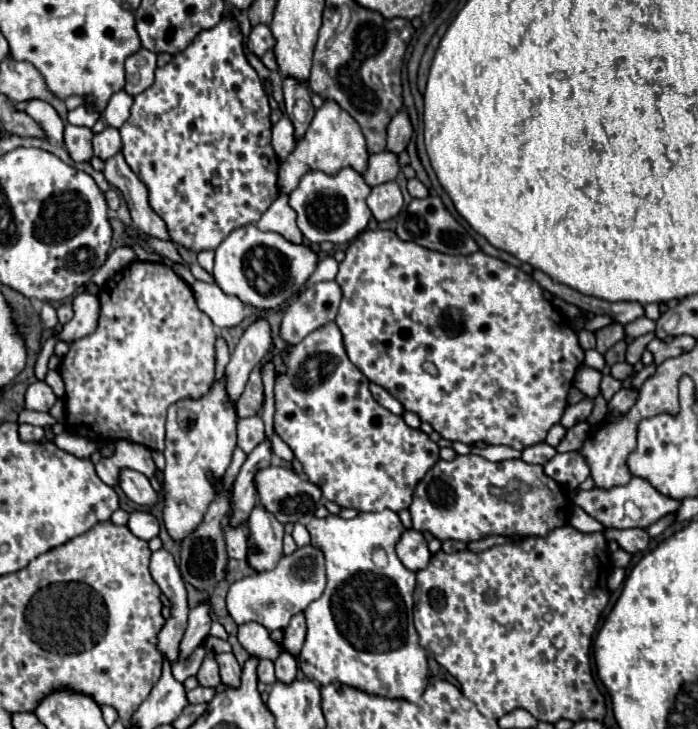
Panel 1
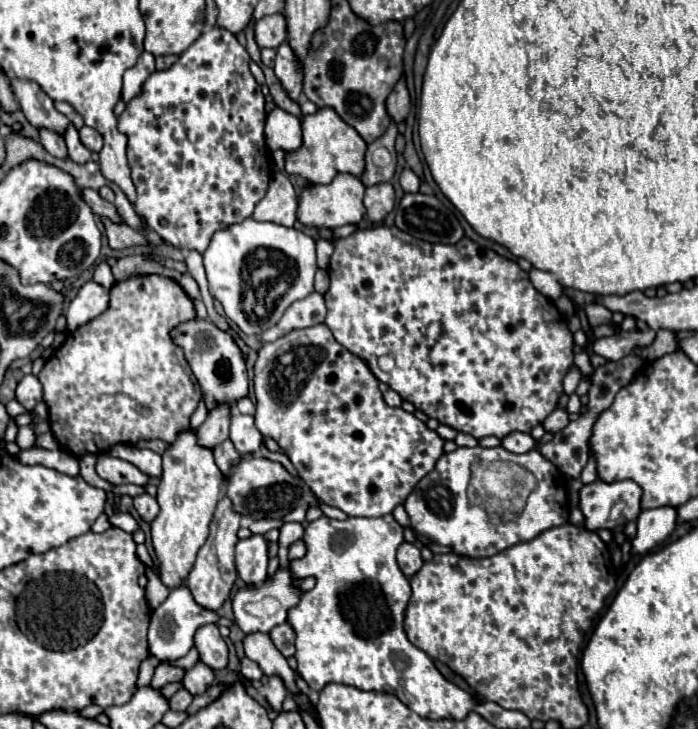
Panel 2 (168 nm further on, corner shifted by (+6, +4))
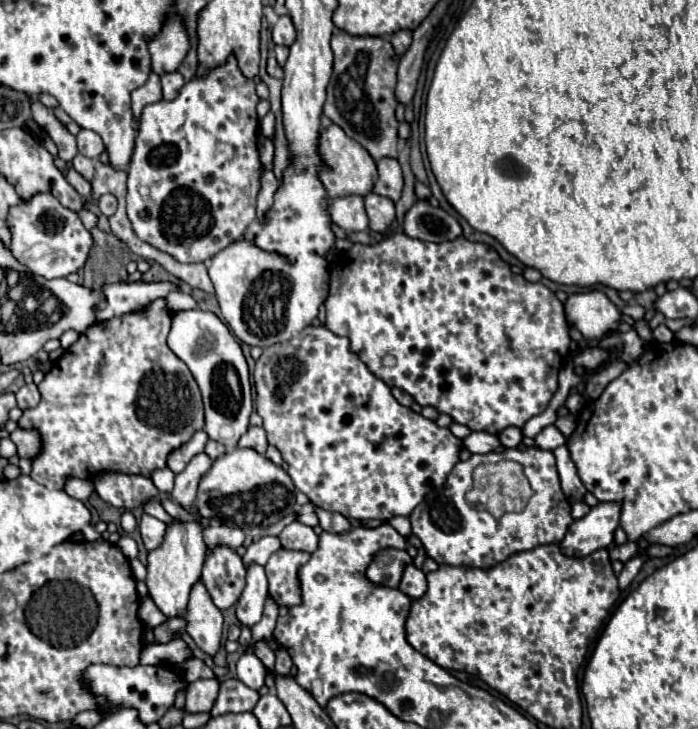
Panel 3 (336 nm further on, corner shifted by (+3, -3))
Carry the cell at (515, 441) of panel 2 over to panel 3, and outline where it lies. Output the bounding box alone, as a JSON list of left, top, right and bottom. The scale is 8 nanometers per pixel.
[499,426,523,448]

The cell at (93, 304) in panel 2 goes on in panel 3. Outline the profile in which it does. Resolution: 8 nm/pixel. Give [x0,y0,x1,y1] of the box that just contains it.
[95,282,179,322]

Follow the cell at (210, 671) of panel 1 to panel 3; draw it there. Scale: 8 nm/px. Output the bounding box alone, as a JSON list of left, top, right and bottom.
[185,678,219,712]

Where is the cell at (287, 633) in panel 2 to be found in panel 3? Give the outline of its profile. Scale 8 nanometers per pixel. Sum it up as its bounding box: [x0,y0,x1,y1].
[275,648,293,674]

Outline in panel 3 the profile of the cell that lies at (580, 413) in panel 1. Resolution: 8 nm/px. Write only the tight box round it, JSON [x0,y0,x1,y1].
[535,426,567,450]

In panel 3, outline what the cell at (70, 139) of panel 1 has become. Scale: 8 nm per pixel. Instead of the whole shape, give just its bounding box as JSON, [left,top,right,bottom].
[71,154,95,180]

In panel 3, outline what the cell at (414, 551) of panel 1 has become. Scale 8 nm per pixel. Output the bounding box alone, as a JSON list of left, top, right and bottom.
[399,562,427,598]

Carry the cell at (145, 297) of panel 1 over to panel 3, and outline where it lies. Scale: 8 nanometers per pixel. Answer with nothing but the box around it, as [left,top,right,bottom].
[19,298,203,490]

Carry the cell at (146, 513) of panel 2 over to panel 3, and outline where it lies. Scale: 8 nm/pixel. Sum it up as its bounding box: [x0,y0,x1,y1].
[139,514,165,550]

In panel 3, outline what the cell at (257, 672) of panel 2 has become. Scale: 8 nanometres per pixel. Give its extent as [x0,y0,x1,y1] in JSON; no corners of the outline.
[237,654,267,690]

